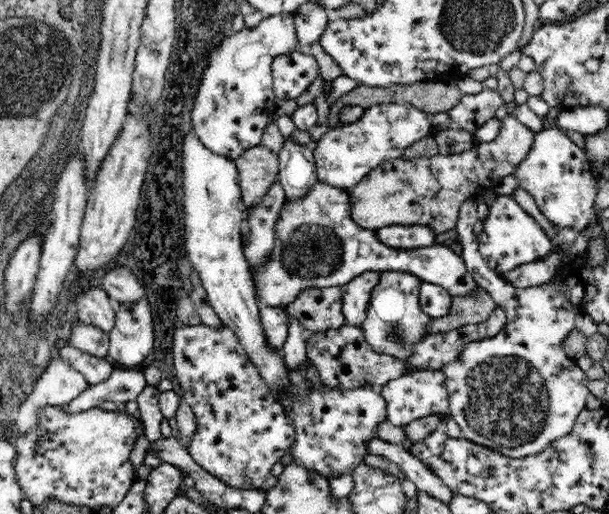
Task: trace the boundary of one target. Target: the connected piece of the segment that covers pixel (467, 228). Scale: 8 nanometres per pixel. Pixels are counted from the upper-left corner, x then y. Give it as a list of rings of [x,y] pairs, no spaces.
[[[470,196],[460,206],[455,230],[462,245],[461,257],[476,284],[486,290],[497,306],[505,311],[507,321],[502,331],[494,337],[466,344],[460,358],[443,368],[448,390],[449,417],[459,425],[463,433],[461,437],[505,454],[506,457],[528,457],[540,453],[552,441],[570,433],[579,413],[586,408],[586,399],[591,393],[588,390],[589,379],[562,347],[564,338],[575,328],[577,312],[564,292],[564,284],[558,279],[536,288],[512,288],[501,275],[489,269],[479,253],[479,241],[474,234],[474,224],[479,221],[478,204]]]

